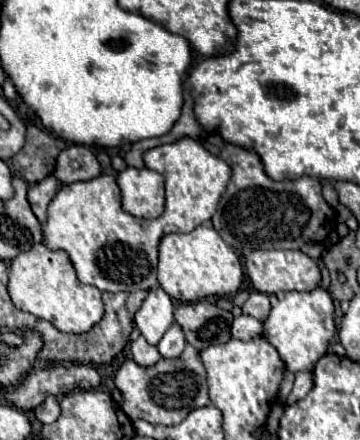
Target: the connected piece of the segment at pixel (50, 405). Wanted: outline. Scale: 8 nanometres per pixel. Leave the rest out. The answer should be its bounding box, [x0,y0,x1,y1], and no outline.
[35,396,61,424]

